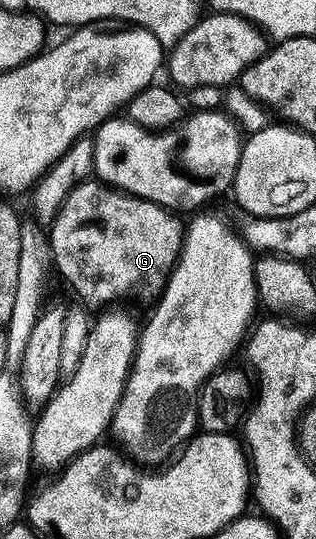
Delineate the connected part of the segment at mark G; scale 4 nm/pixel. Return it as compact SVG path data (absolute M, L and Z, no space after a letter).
M89 179L77 186L65 200L51 226L50 238L55 268L60 268L61 275L89 301L89 306L112 307L120 303L123 297L132 297L135 293L163 294L164 286L180 261L180 254L184 252L186 225L179 219L181 220L175 212L163 209L153 201L143 201L141 197L132 197L111 185Z

